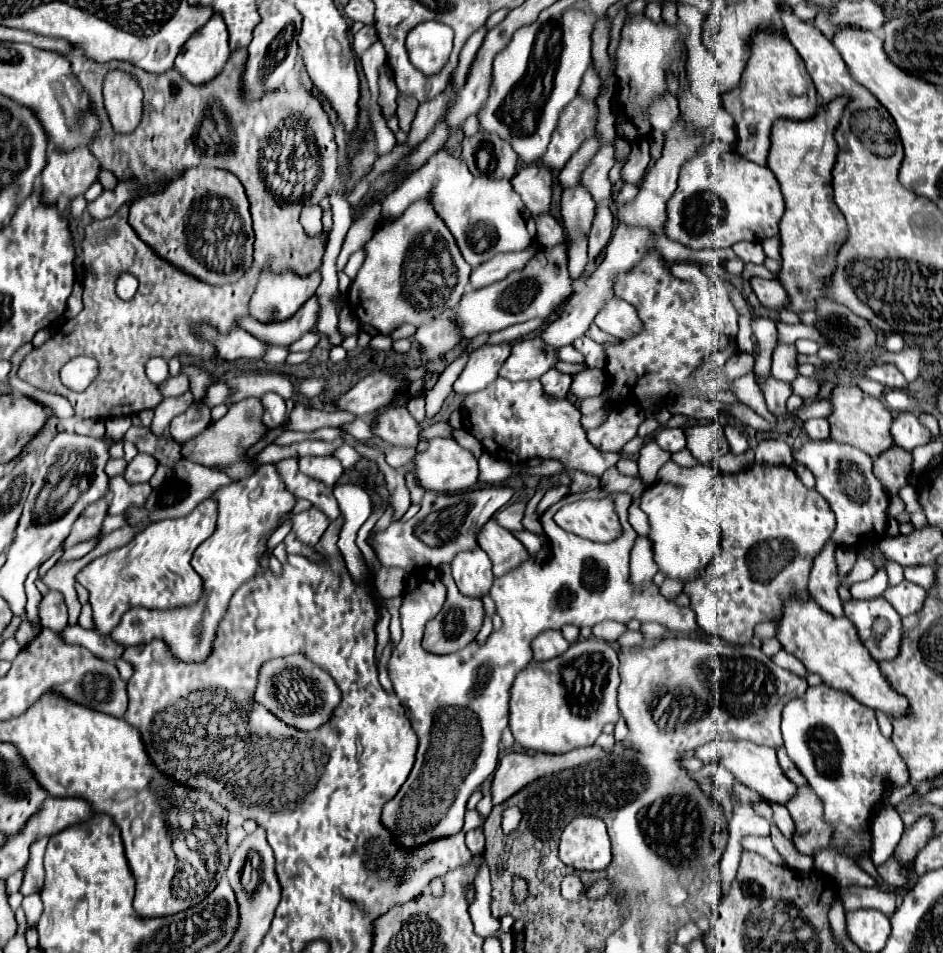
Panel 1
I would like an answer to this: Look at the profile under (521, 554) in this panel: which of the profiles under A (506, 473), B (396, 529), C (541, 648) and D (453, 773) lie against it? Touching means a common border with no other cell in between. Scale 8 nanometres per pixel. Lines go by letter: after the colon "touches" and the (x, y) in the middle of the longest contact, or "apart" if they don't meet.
A: apart
B: touches (480, 531)
C: apart
D: touches (512, 570)

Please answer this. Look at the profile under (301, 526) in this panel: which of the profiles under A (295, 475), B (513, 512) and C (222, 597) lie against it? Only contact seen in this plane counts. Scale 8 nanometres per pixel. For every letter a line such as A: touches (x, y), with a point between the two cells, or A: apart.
A: touches (322, 512)
B: apart
C: touches (281, 516)

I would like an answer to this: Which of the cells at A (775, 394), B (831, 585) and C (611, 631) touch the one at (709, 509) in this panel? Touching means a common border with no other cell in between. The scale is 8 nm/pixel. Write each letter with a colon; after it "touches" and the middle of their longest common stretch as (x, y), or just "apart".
A: apart
B: touches (811, 566)
C: apart

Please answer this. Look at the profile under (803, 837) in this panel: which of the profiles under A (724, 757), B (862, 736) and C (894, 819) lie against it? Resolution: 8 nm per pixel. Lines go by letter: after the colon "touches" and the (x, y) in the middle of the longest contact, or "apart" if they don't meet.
A: touches (791, 796)
B: touches (823, 811)
C: apart

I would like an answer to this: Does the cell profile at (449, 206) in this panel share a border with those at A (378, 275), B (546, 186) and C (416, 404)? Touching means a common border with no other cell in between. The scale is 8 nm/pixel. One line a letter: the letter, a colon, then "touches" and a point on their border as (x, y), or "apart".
A: touches (442, 220)
B: touches (519, 195)
C: apart

